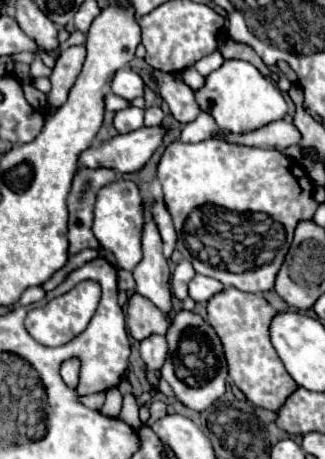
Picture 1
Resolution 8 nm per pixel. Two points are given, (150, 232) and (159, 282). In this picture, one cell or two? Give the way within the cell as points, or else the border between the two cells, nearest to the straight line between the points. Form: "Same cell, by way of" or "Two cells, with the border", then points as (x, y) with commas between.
Same cell, by way of (156, 257)

